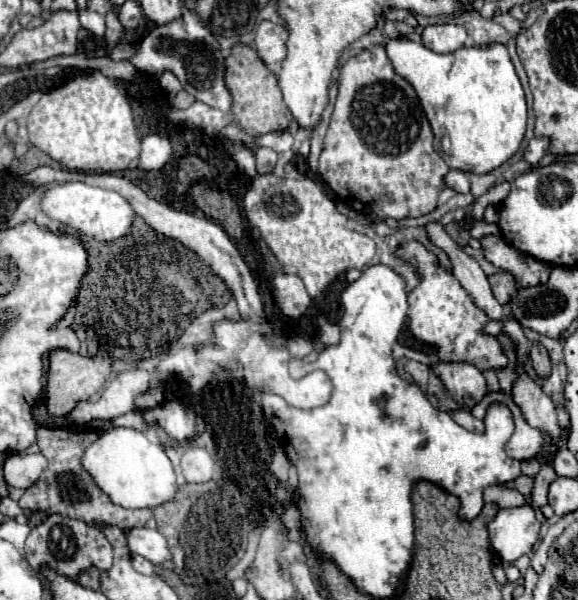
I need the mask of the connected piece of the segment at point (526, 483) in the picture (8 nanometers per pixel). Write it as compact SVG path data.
M521 476L519 482L507 482L505 486L507 486L507 488L515 488L515 490L519 490L525 498L529 498L529 494L531 494L531 490L533 490L533 478Z

